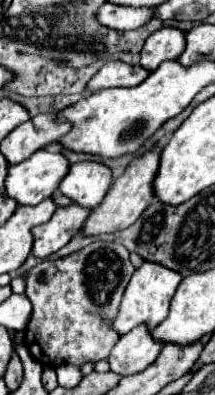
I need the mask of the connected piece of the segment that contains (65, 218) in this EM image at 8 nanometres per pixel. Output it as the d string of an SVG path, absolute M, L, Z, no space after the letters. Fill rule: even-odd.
M68 205L64 209L56 209L56 213L48 223L32 229L34 235L32 255L46 259L52 253L56 253L82 229L88 213L90 211L80 205Z

